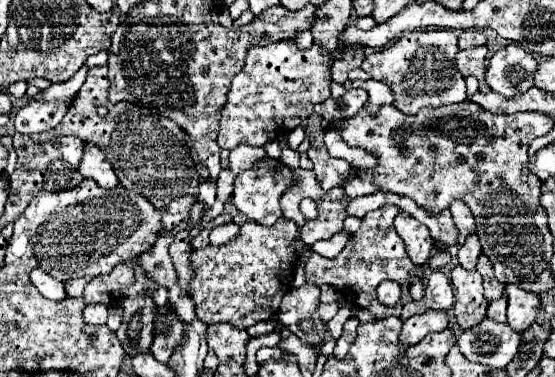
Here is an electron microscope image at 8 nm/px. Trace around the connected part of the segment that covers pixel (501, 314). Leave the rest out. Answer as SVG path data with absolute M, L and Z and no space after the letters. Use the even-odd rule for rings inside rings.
M503 292L503 296L501 296L499 300L493 300L493 302L489 304L487 316L493 318L493 320L497 320L497 322L505 322L505 320L507 320L507 318L505 318L505 310L507 310L507 296L505 296L505 292Z

